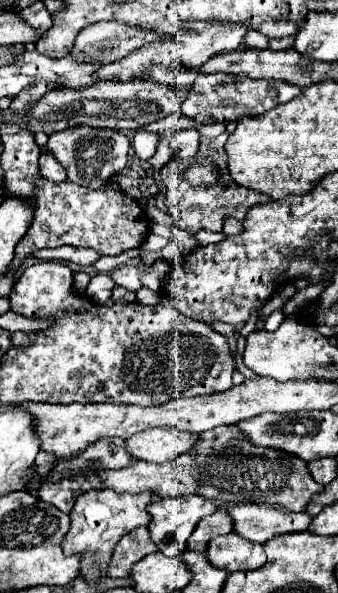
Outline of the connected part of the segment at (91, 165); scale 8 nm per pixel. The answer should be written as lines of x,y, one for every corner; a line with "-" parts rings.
74,127
62,133
52,133
46,145
56,161
66,169
68,181
88,187
100,189
112,175
120,173
126,167
130,139
114,129
96,129
96,127

